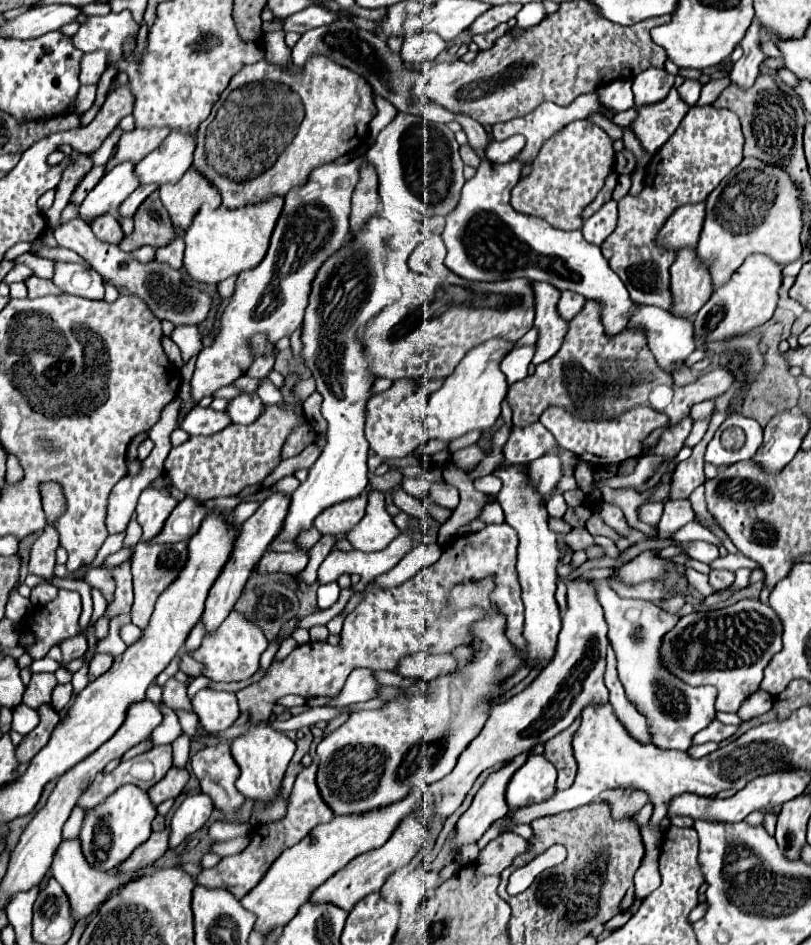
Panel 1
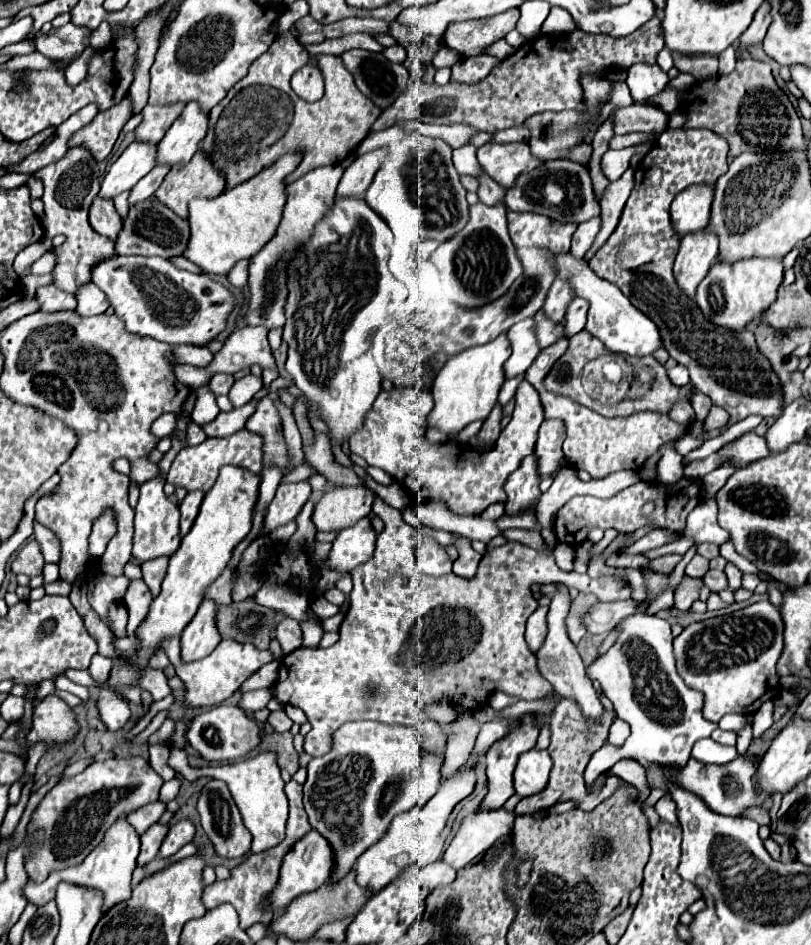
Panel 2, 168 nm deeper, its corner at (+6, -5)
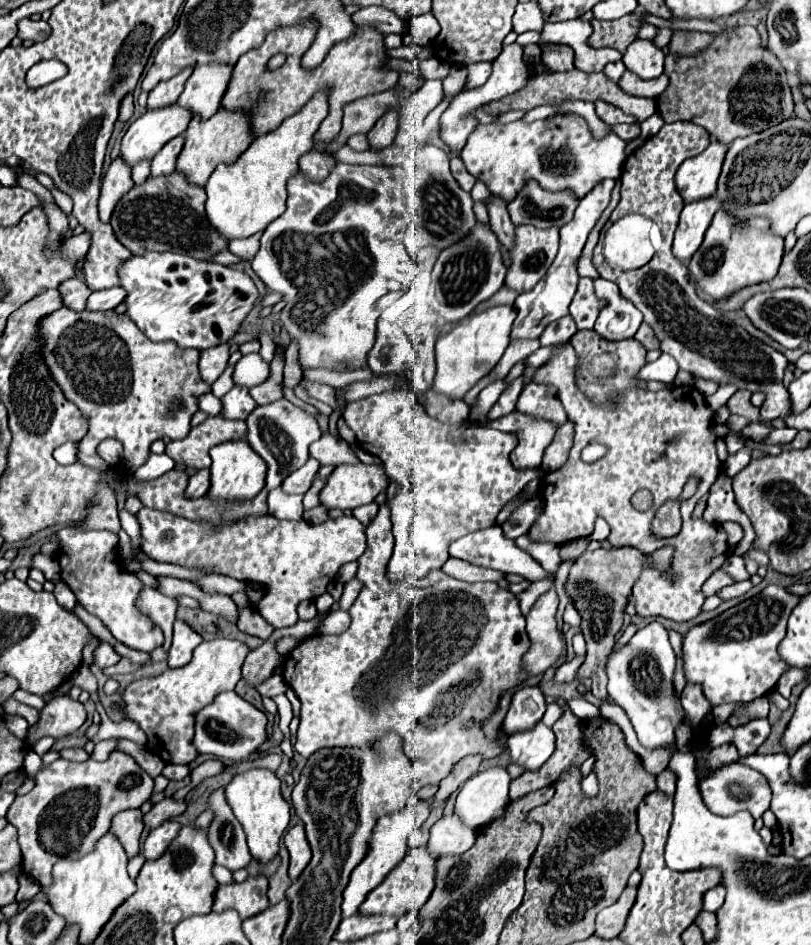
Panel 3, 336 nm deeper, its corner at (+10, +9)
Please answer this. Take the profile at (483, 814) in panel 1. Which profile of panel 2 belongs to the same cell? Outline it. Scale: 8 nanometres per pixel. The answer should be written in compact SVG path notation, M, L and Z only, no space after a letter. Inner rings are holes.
M532 716L522 720L518 730L512 730L508 736L490 746L486 756L486 774L488 774L488 794L480 804L480 810L498 810L514 794L512 774L520 754L536 746L538 728Z

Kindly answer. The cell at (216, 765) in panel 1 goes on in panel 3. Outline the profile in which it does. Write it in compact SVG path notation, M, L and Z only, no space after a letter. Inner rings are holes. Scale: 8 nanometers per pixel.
M222 788L210 796L210 808L216 812L216 818L208 828L210 844L216 850L216 864L228 868L230 872L246 868L252 856L248 852L242 826L232 814Z

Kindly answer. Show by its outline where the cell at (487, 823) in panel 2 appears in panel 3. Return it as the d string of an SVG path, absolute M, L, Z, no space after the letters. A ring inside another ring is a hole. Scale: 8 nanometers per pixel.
M502 766L488 768L466 780L456 798L456 812L470 828L480 828L500 818L510 802L510 774Z

